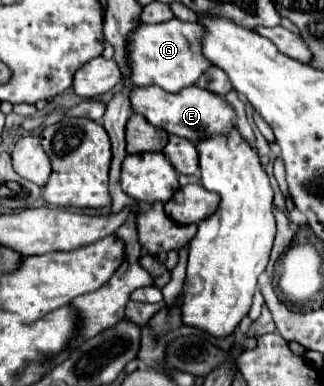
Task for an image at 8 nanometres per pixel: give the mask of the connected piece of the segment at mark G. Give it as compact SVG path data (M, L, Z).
M174 17L164 23L138 21L134 29L136 31L130 31L130 39L126 43L130 81L134 85L158 85L164 91L180 91L194 85L194 81L198 81L210 67L210 61L202 55L202 27L198 23L186 23Z

